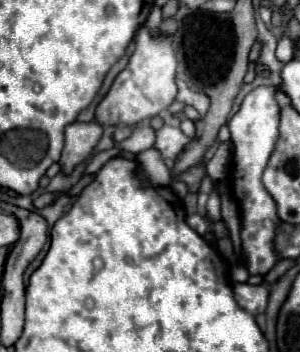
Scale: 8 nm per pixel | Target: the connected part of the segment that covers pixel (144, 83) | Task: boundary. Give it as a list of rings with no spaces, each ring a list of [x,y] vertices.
[[[143,26],[139,28],[135,36],[135,52],[123,72],[115,78],[113,86],[109,88],[107,96],[101,100],[101,104],[95,110],[95,122],[103,128],[107,126],[135,126],[143,120],[149,120],[157,116],[159,112],[167,110],[177,94],[175,84],[175,48],[171,38],[165,36],[151,36],[149,30]]]

